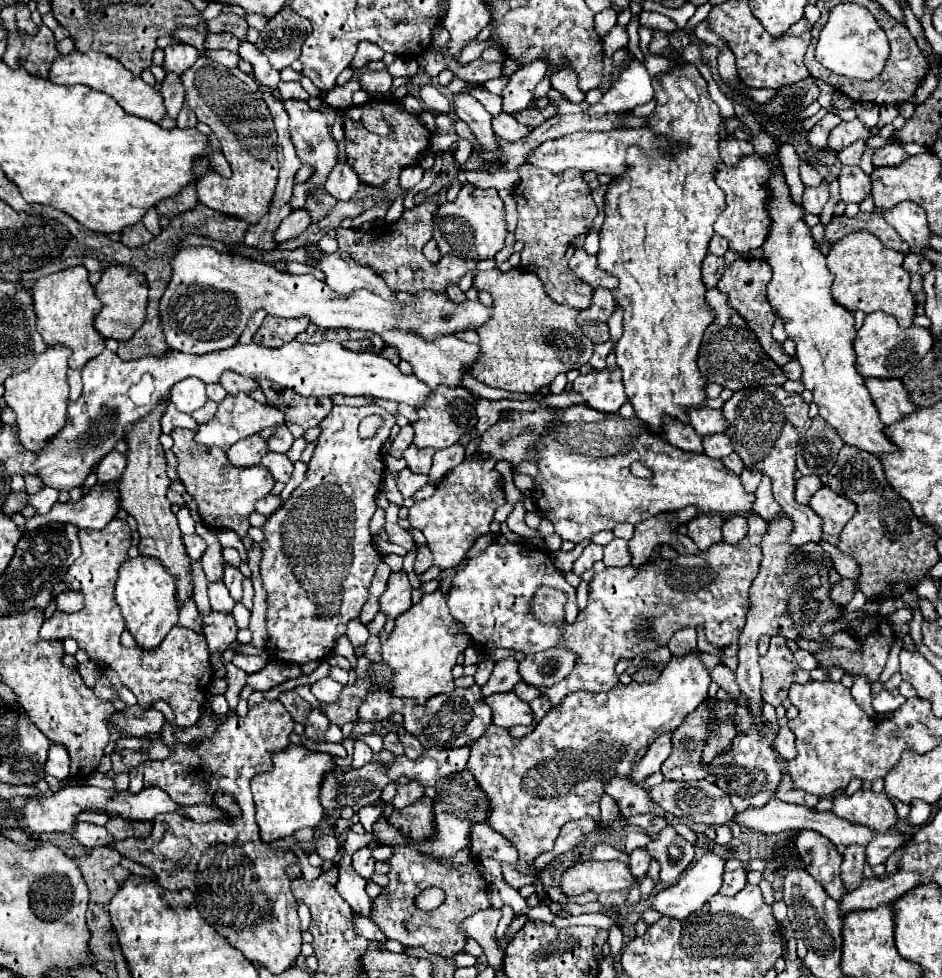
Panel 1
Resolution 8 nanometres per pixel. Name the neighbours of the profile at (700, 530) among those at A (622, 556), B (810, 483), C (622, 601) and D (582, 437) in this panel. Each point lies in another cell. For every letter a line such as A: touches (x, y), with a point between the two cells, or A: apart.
A: apart
B: apart
C: touches (711, 544)
D: touches (713, 513)

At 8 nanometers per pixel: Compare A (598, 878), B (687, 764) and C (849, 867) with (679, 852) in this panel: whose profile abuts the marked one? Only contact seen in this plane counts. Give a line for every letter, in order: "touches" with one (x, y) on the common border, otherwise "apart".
A: apart
B: apart
C: apart

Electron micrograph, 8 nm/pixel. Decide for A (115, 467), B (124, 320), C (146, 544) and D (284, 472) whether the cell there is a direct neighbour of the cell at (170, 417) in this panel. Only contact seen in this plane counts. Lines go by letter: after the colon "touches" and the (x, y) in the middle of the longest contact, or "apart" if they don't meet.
A: apart
B: apart
C: touches (161, 417)
D: apart

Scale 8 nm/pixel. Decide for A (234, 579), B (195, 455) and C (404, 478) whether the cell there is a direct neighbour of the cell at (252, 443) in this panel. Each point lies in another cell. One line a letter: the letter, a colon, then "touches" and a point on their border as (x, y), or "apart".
A: apart
B: touches (238, 465)
C: apart

